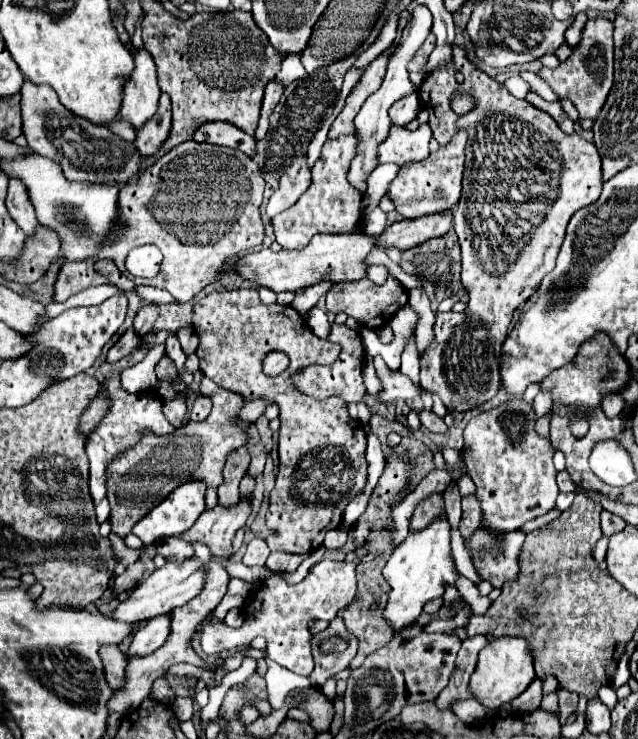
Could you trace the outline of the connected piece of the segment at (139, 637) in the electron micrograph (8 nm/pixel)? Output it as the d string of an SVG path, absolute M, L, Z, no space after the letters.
M162 614L162 616L152 618L150 622L146 622L146 626L142 626L134 634L130 652L126 656L128 658L132 658L132 656L146 656L146 654L152 654L154 650L158 650L158 646L170 634L170 622L172 622L170 618L172 618L172 614Z

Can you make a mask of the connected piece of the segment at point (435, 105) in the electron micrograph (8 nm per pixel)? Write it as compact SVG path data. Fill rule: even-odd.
M454 46L452 60L452 66L442 65L440 70L432 70L419 87L418 94L420 104L429 112L432 135L441 146L450 142L458 128L468 130L466 170L462 198L454 208L454 228L462 248L462 284L468 288L470 300L462 314L436 314L434 340L420 354L420 386L440 396L448 410L466 412L492 400L500 390L500 350L508 336L512 314L538 290L540 280L554 268L572 214L598 200L602 192L602 170L598 150L592 142L574 140L560 130L550 114L534 108L526 100L514 98L504 84L498 84L486 72L476 68L467 58L465 49ZM458 71L464 75L464 84L460 88L476 98L476 108L460 118L450 108L451 93L458 90L455 78Z

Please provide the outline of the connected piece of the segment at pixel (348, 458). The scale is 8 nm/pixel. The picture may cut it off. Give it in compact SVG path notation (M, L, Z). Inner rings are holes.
M238 288L238 290L220 290L212 292L206 298L194 304L192 312L192 326L200 338L200 346L196 356L200 358L200 370L204 376L212 378L220 388L238 392L244 396L246 402L264 398L272 400L280 406L280 438L278 438L278 474L276 486L270 494L270 508L266 514L266 528L268 528L268 546L270 550L284 550L292 554L306 554L322 546L324 534L332 528L338 528L342 522L342 512L346 502L356 496L356 492L366 484L366 434L358 420L350 418L348 406L342 398L326 398L316 400L302 394L292 384L292 374L300 372L304 366L310 364L328 364L335 362L340 354L340 346L328 340L320 340L312 334L306 326L304 318L292 306L278 306L270 304L264 306L258 298L256 288ZM270 350L280 350L290 358L290 366L280 376L266 376L262 372L262 360Z

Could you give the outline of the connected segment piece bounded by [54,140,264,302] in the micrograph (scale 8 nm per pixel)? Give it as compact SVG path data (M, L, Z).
M194 140L174 146L172 150L168 150L168 154L164 154L148 170L144 170L144 174L140 174L134 184L130 182L120 190L118 208L120 208L120 218L124 220L124 232L120 234L120 238L114 244L106 246L96 258L88 258L84 262L62 262L62 270L56 280L54 300L64 302L88 286L104 284L106 282L104 276L98 274L94 268L94 264L102 258L114 260L118 270L126 274L124 260L128 252L144 244L154 244L162 250L164 260L162 260L160 274L150 280L142 280L134 276L130 278L136 284L148 284L148 286L168 290L178 302L192 300L208 284L214 284L220 278L228 258L240 258L242 256L240 252L246 252L262 244L264 240L264 222L260 216L262 194L264 194L264 178L262 178L260 166L252 158L248 158L244 152L230 150L216 144L200 144Z

